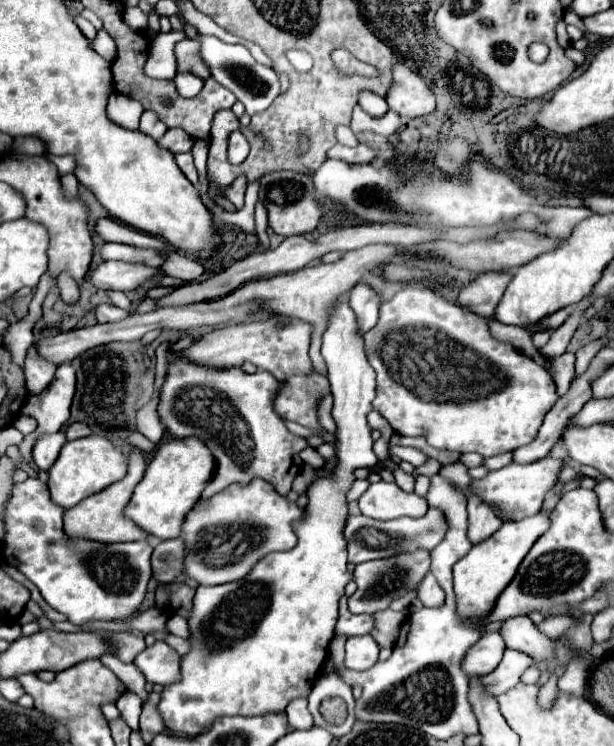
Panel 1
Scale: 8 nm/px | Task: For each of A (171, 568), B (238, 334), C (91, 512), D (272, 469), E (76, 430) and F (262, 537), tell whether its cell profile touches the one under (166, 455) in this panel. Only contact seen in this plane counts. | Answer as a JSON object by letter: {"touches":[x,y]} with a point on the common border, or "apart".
{"A":{"touches":[168,538]},"B":"apart","C":{"touches":[129,501]},"D":{"touches":[211,452]},"E":"apart","F":{"touches":[186,516]}}

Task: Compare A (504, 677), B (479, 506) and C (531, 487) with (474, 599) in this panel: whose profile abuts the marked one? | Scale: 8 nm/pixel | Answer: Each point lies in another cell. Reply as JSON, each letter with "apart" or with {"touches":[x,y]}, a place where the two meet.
{"A":"apart","B":{"touches":[489,535]},"C":{"touches":[521,518]}}

